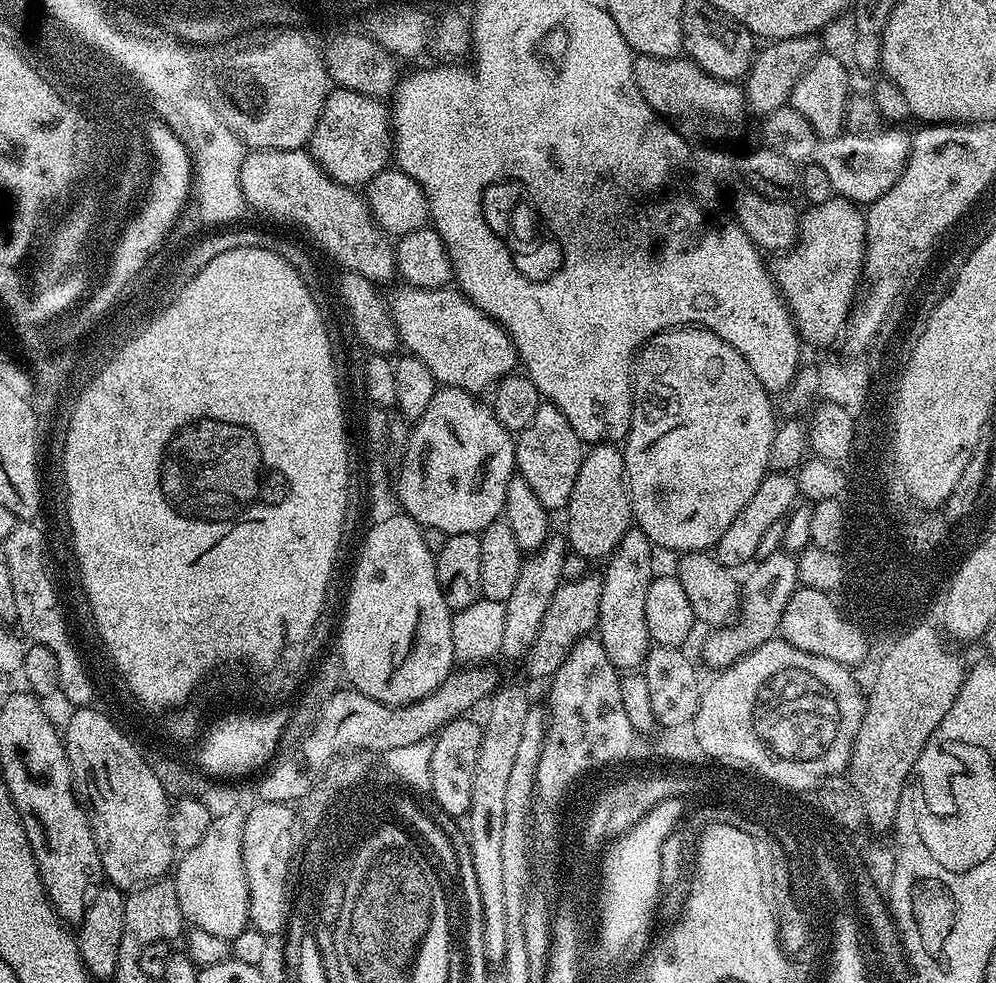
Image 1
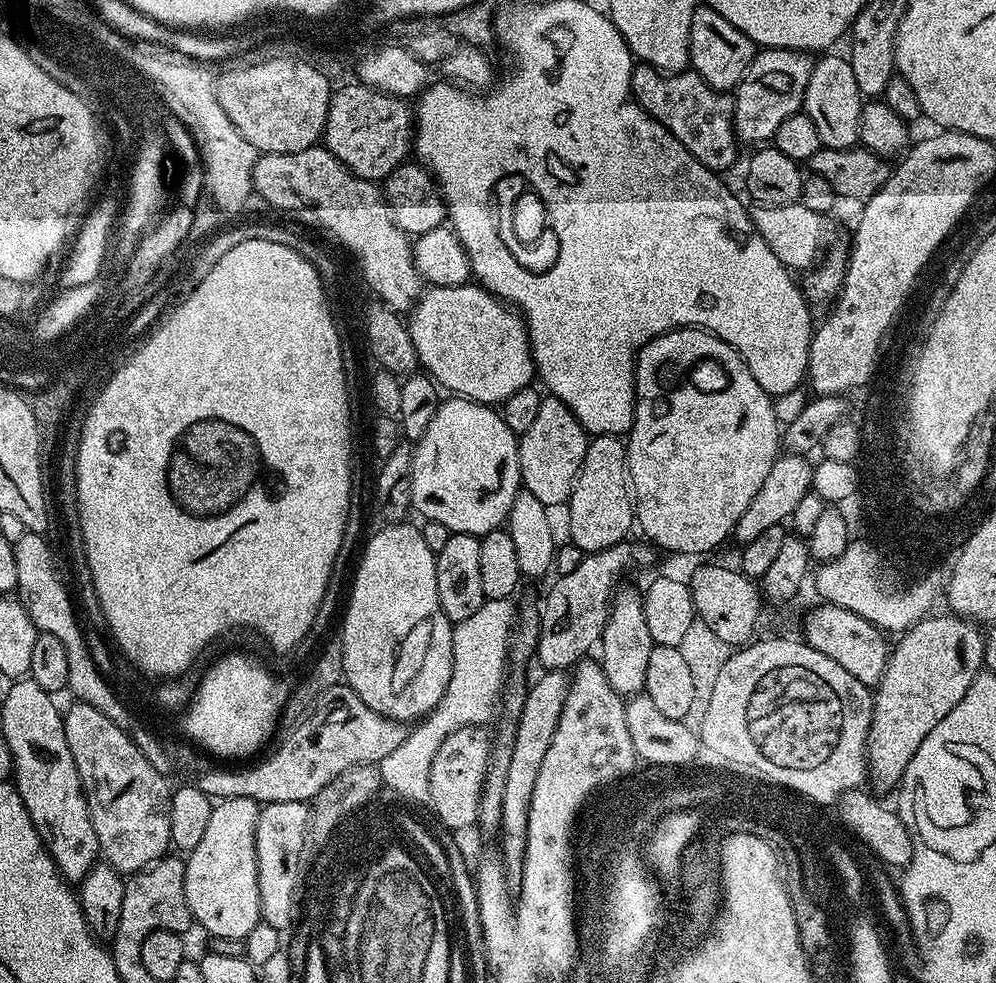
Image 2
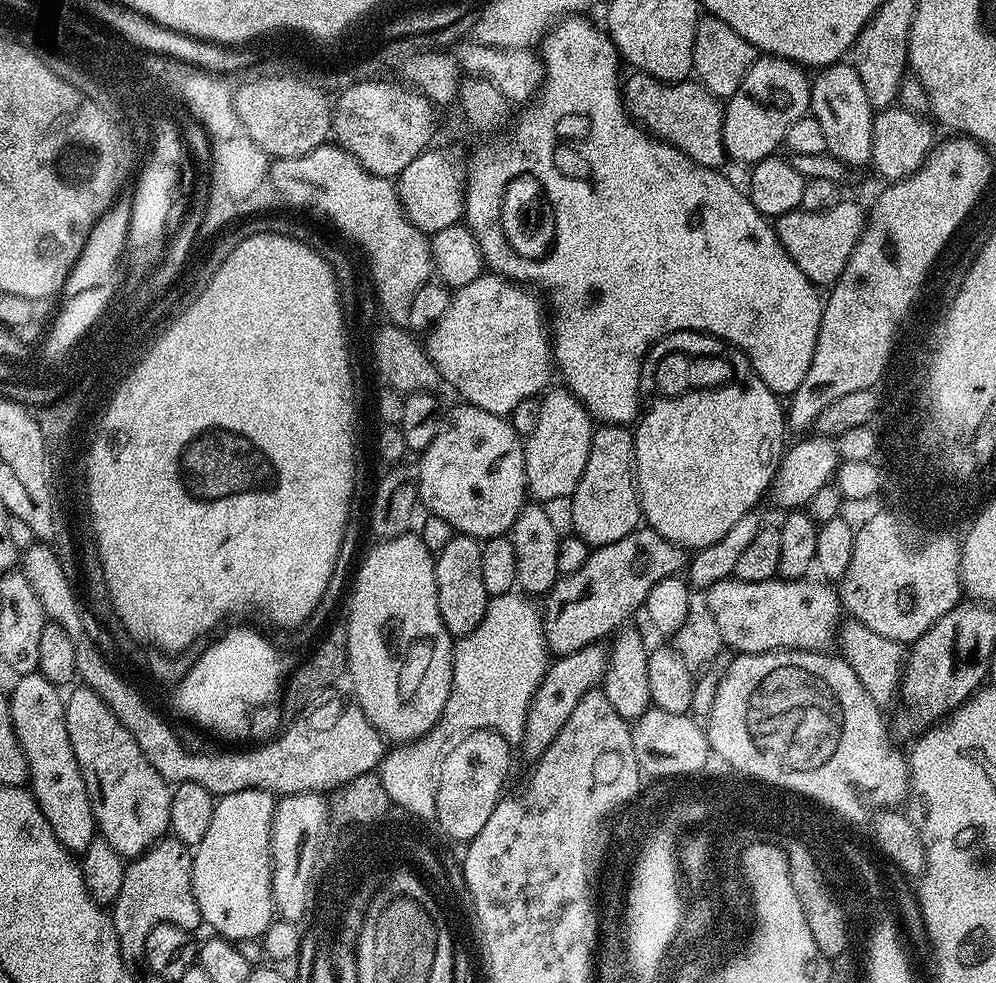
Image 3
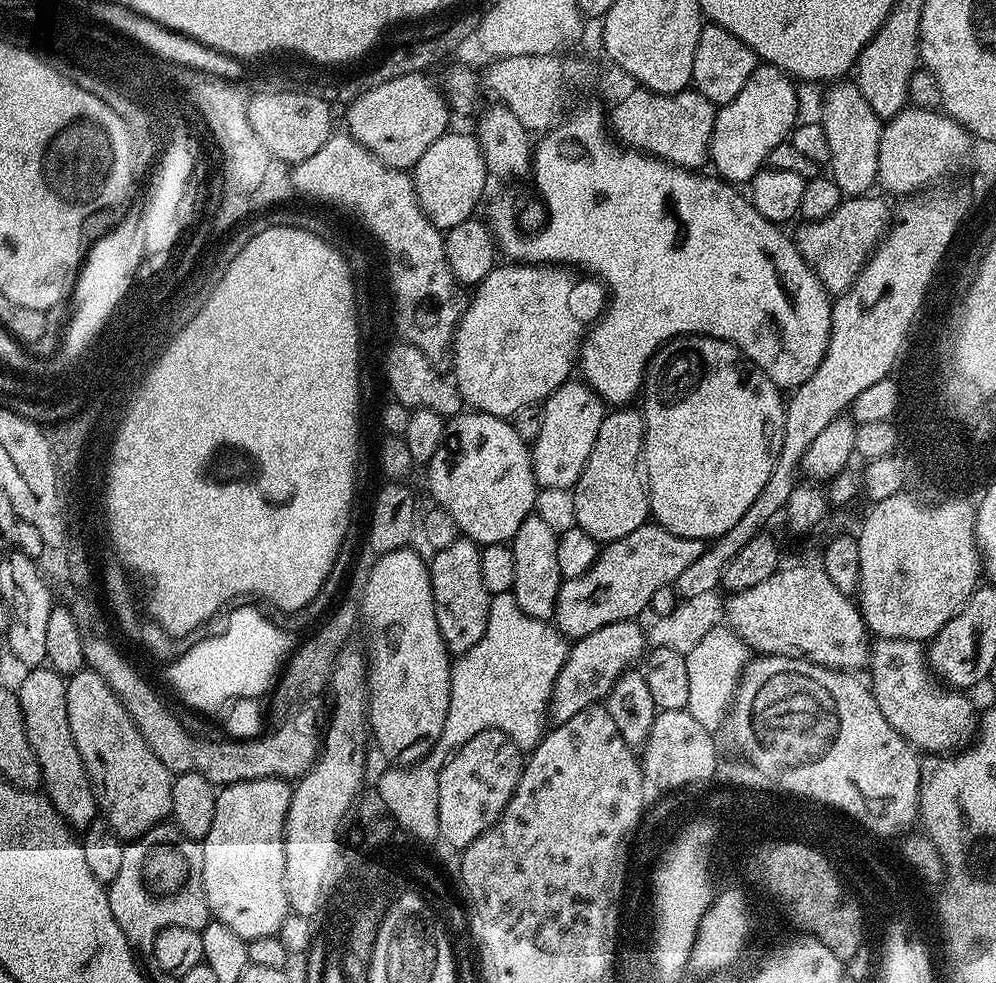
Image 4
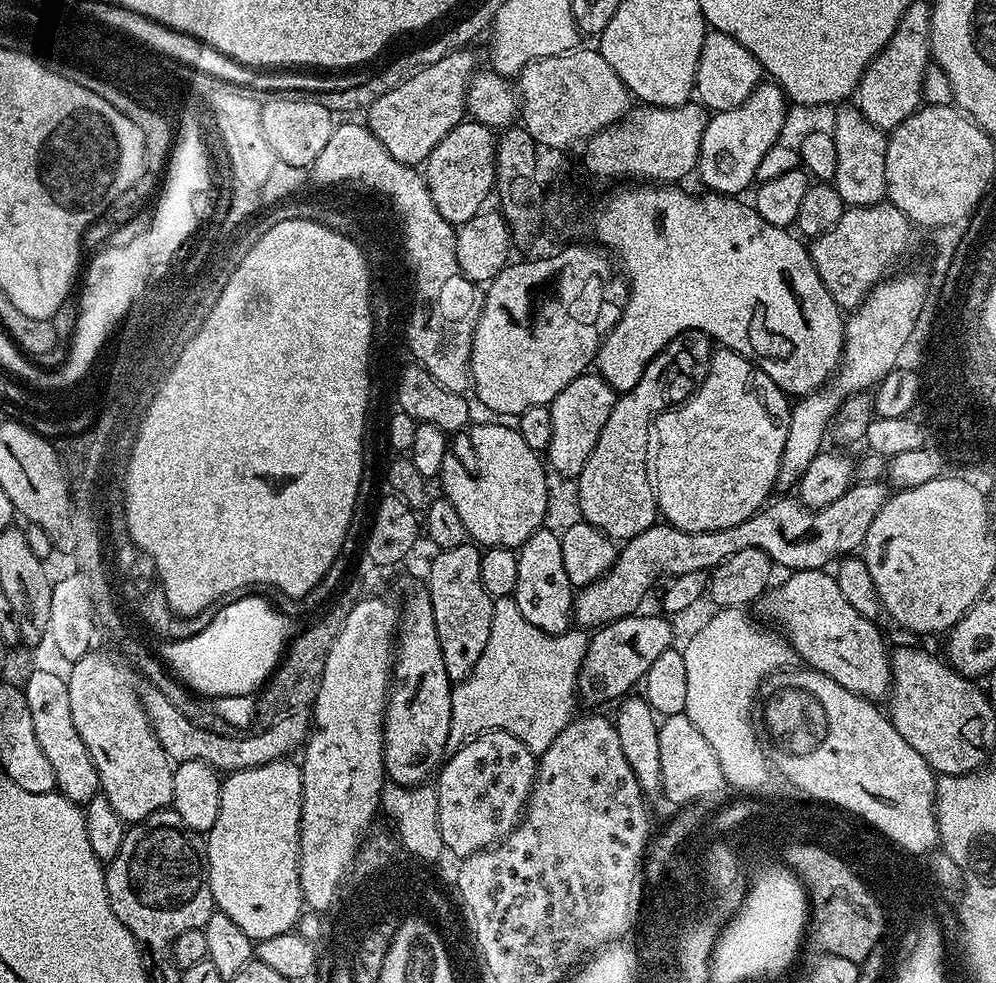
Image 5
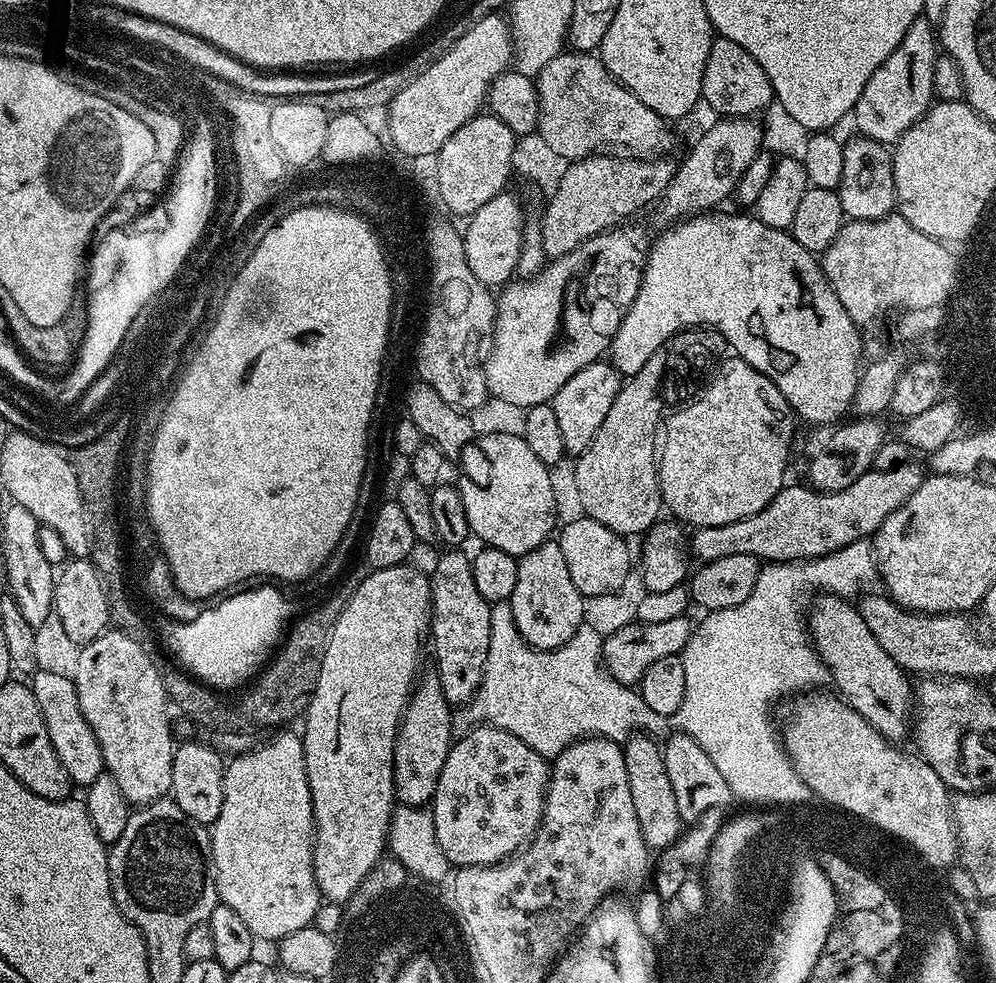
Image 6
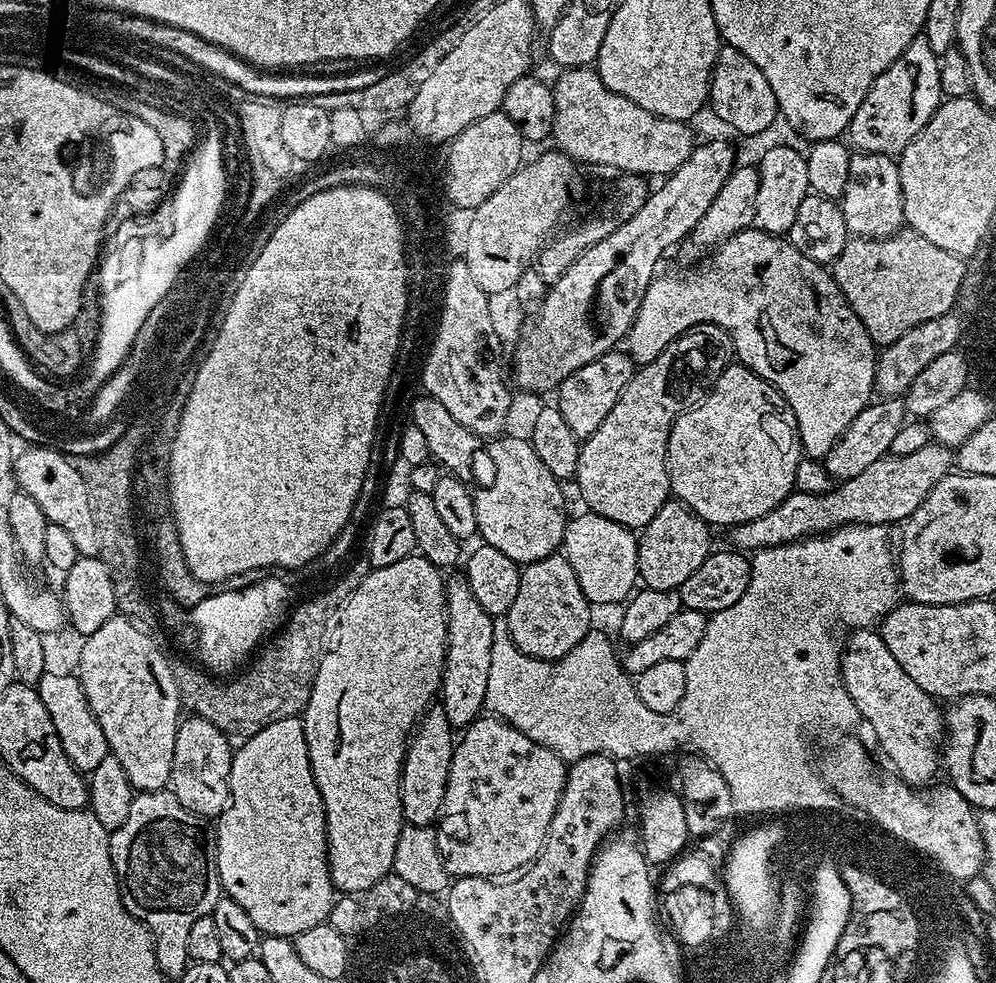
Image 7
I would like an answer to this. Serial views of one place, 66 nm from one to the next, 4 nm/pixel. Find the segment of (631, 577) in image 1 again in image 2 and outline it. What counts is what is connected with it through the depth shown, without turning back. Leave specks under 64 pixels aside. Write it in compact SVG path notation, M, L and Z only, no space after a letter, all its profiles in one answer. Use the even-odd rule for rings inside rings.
M623 588L612 597L612 609L608 611L606 626L600 635L598 663L604 668L606 682L610 682L620 696L627 698L644 692L646 666L650 663L650 650L654 645L646 626L643 595L632 588Z

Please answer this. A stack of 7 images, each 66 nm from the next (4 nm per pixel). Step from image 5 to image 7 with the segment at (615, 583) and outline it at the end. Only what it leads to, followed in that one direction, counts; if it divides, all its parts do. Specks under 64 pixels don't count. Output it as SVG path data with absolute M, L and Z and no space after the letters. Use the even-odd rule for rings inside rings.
M929 442L912 454L883 456L878 458L878 462L872 463L868 469L862 470L862 474L837 483L827 492L798 492L794 490L778 507L770 510L770 514L762 514L762 518L754 518L750 522L731 525L731 547L745 554L751 554L758 551L759 548L773 548L779 544L793 544L795 540L806 540L814 536L822 536L834 532L838 528L844 528L848 524L893 526L892 524L897 523L896 525L899 525L907 520L910 514L914 514L914 510L918 510L918 506L922 506L926 494L930 494L930 490L934 490L934 486L938 486L938 482L942 482L942 478L949 475L953 468L953 449L935 442Z

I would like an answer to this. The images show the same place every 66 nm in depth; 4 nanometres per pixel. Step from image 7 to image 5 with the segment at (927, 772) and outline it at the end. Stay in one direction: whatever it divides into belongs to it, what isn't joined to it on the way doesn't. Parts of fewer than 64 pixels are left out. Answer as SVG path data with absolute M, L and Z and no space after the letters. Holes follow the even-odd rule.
M815 568L785 576L788 577L767 593L766 601L793 653L799 659L801 656L807 667L834 678L838 686L846 686L846 690L870 701L883 701L892 687L892 665L889 649L884 649L884 636L875 628L877 625L846 602L835 575Z

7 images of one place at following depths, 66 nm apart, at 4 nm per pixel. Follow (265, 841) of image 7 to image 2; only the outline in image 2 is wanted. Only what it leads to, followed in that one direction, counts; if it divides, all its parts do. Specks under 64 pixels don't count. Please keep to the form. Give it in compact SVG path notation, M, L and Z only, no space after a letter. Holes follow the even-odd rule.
M250 798L221 800L213 807L210 822L202 834L198 846L187 853L184 860L184 885L186 902L192 911L193 921L208 931L209 937L243 940L262 923L260 895L258 894L258 866L256 865L256 823L261 805Z

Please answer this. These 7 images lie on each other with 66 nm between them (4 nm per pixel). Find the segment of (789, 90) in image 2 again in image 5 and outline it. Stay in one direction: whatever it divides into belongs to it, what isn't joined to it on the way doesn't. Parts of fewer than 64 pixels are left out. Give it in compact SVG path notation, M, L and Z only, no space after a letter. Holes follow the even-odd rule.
M761 82L753 90L750 98L740 108L711 113L708 125L702 134L698 177L709 192L718 192L722 196L739 197L756 180L758 162L766 155L766 150L781 139L784 119L788 116L790 101L784 95L783 88L775 82Z

